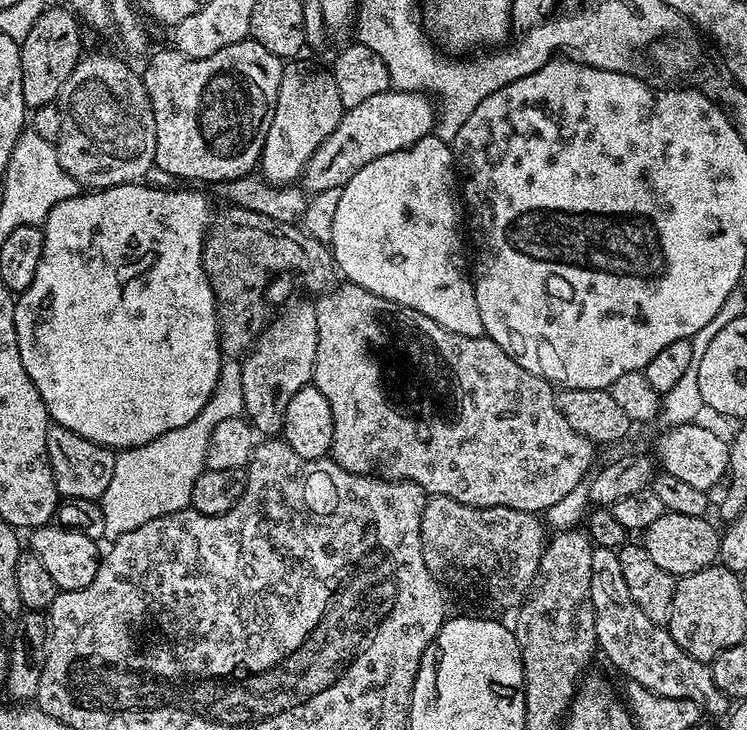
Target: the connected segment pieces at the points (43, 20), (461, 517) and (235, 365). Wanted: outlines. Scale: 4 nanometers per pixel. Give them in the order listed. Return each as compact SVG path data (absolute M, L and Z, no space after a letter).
M45 7L44 12L30 29L24 41L19 43L22 62L22 98L25 109L55 104L60 99L60 91L70 78L74 66L82 59L80 52L81 21L75 12L67 7Z
M432 496L422 510L422 558L426 558L430 574L441 585L485 592L494 603L515 609L535 585L546 547L544 530L545 525L535 512L506 506L475 508L454 502L454 498Z
M236 358L221 363L214 394L210 394L206 406L202 406L192 422L178 426L178 430L170 430L170 434L162 434L162 438L154 438L154 442L146 442L146 446L126 448L117 455L110 486L106 486L98 501L102 518L106 518L105 537L130 534L130 530L138 530L138 526L146 526L146 522L154 522L154 518L189 507L194 482L198 482L198 474L205 470L206 446L210 444L214 426L225 418L244 416L240 365L241 361Z

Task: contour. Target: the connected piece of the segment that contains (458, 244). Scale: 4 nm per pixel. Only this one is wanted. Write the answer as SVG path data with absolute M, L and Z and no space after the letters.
M431 134L426 137L422 137L420 141L414 144L410 148L404 148L398 150L396 153L383 154L382 157L374 159L369 165L363 166L362 170L354 174L352 178L343 188L340 189L340 197L338 198L338 210L334 210L334 230L332 231L332 243L330 245L332 249L332 259L335 267L344 271L343 279L349 284L357 284L362 286L366 290L370 290L370 294L378 294L382 298L390 298L390 302L398 302L402 306L407 308L413 308L418 310L418 314L426 314L426 318L434 318L434 322L438 322L438 326L446 326L446 330L454 330L454 334L466 334L467 336L482 336L484 335L484 327L482 326L482 314L478 314L478 302L476 301L476 286L473 277L470 275L470 268L464 265L464 244L466 248L466 240L460 237L460 224L462 228L462 196L458 191L458 171L456 167L456 161L453 157L452 150L447 140L439 140L435 134Z

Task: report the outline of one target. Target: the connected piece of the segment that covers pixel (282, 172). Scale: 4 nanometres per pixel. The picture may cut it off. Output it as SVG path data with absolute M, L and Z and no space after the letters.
M304 58L285 63L284 77L278 86L276 113L270 122L266 146L258 165L263 179L279 186L299 181L307 160L338 127L345 111L342 98L338 98L338 86L327 67L307 64Z

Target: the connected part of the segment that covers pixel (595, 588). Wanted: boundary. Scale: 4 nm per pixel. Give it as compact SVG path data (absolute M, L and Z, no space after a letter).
M593 547L590 570L590 598L594 602L596 642L602 656L604 652L605 658L622 675L629 676L627 679L631 683L640 684L654 694L662 694L666 698L686 698L705 713L727 713L730 698L718 690L718 686L714 686L711 667L705 661L686 654L686 650L674 642L667 627L650 622L634 598L630 598L630 590L626 590L626 578L622 578L619 551Z

